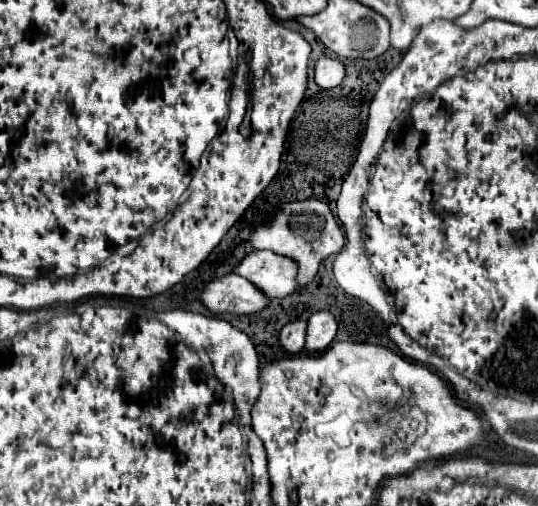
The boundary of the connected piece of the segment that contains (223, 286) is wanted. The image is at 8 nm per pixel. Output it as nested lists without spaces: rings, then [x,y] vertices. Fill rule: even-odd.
[[[231,273],[211,281],[205,287],[201,301],[213,313],[229,311],[237,315],[247,315],[263,311],[271,299],[267,295],[261,295],[261,289],[253,287],[253,283],[245,281],[245,277]]]

